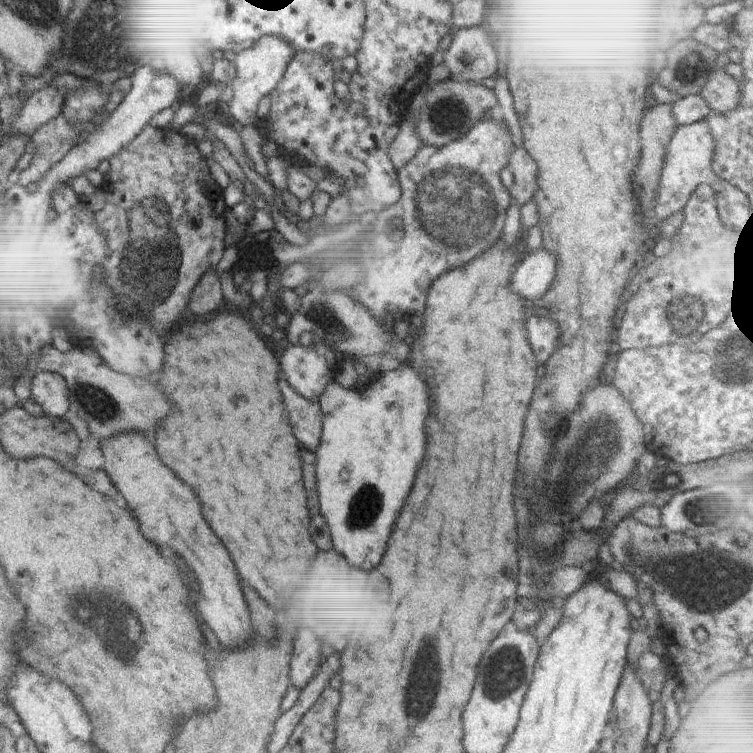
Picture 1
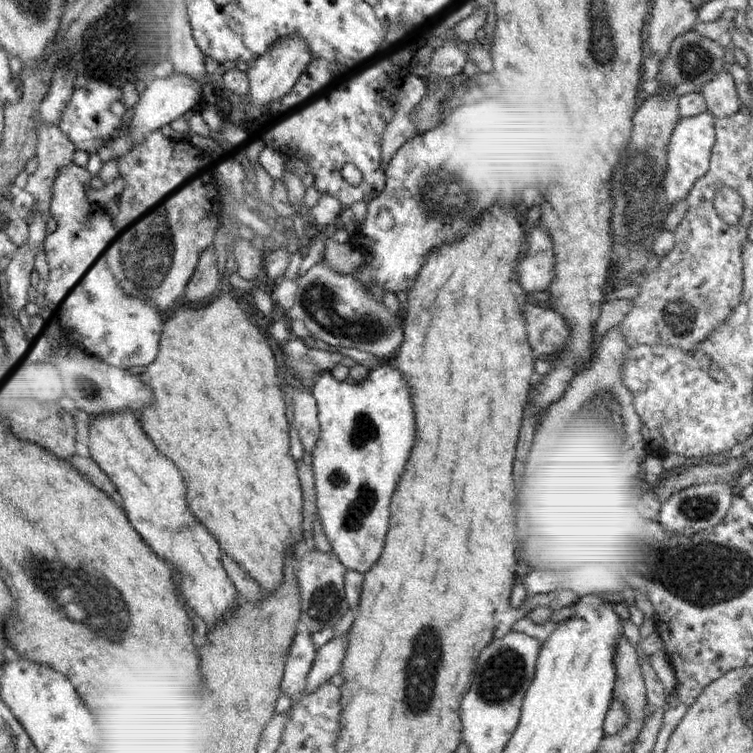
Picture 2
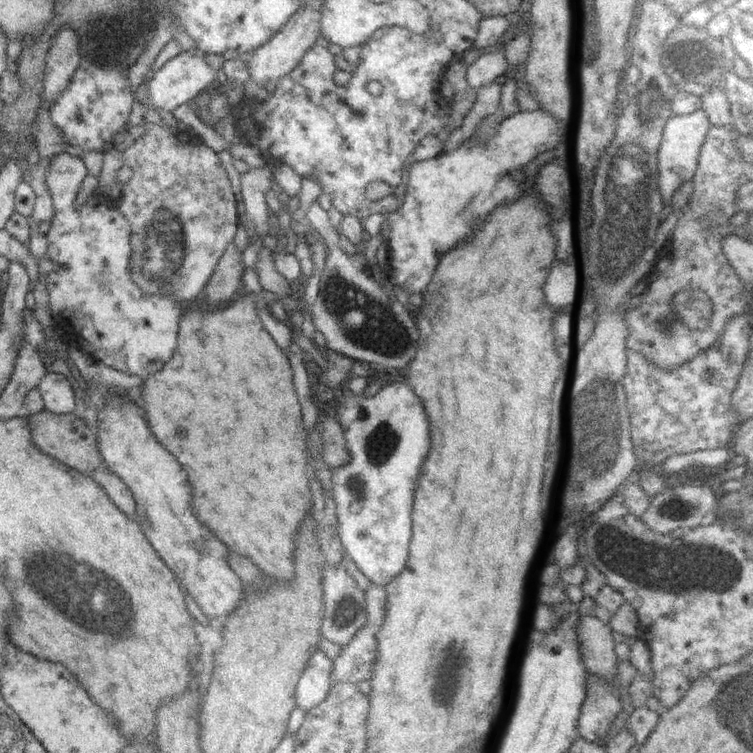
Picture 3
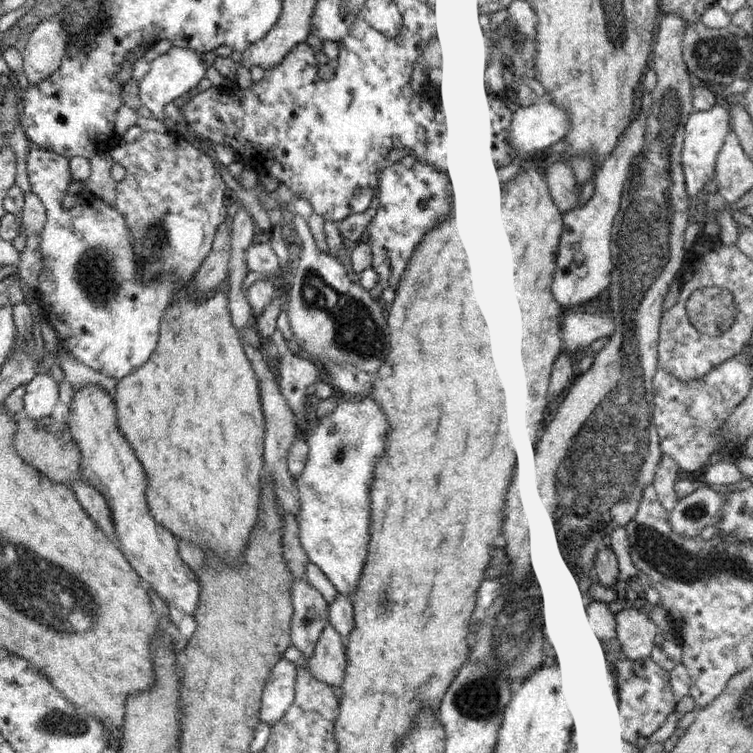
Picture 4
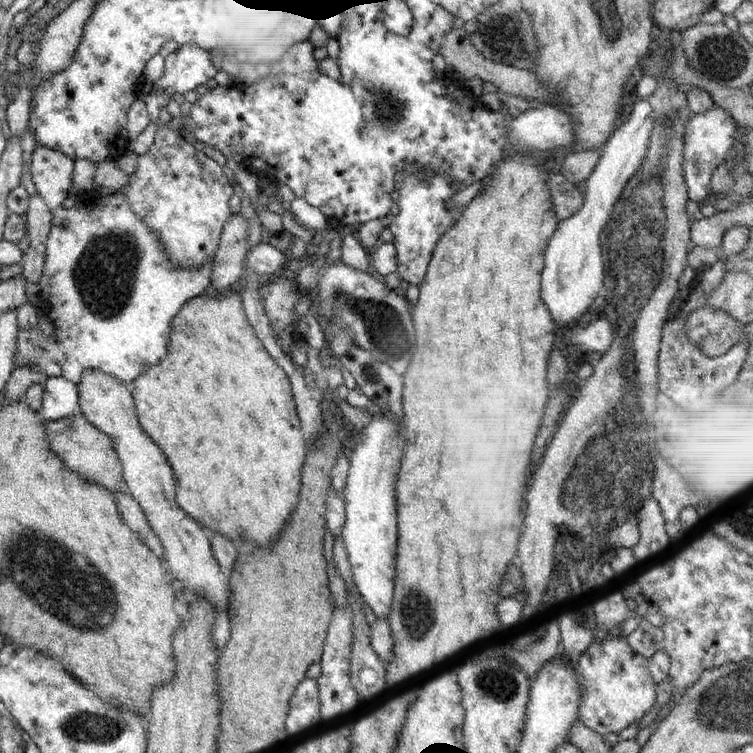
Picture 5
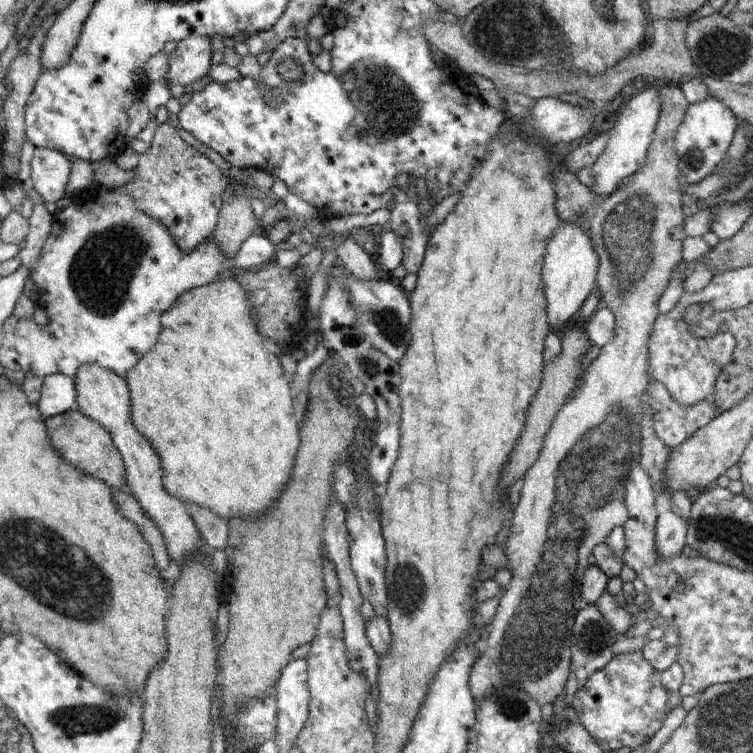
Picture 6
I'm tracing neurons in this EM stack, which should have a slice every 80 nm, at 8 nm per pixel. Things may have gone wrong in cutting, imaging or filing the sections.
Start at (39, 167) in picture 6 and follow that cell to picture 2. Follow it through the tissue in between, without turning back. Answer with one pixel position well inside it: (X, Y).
(86, 255)

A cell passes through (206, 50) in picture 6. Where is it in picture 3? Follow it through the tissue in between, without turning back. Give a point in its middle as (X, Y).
(183, 79)

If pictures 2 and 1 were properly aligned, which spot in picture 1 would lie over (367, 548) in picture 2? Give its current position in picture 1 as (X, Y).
(371, 553)

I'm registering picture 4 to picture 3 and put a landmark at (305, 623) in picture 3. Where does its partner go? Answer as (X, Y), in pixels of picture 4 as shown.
(272, 626)

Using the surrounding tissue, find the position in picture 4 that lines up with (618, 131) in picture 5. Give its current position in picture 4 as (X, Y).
(623, 124)

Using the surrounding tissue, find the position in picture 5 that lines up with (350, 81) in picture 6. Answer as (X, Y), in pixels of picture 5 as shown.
(352, 85)

